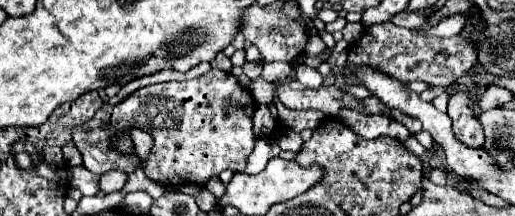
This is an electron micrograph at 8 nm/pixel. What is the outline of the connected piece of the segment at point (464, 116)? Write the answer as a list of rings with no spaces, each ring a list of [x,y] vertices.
[[[455,92],[449,98],[449,110],[447,114],[453,120],[453,132],[459,142],[471,146],[471,148],[481,148],[483,146],[483,126],[479,124],[477,116],[473,114],[473,96],[471,92]]]

